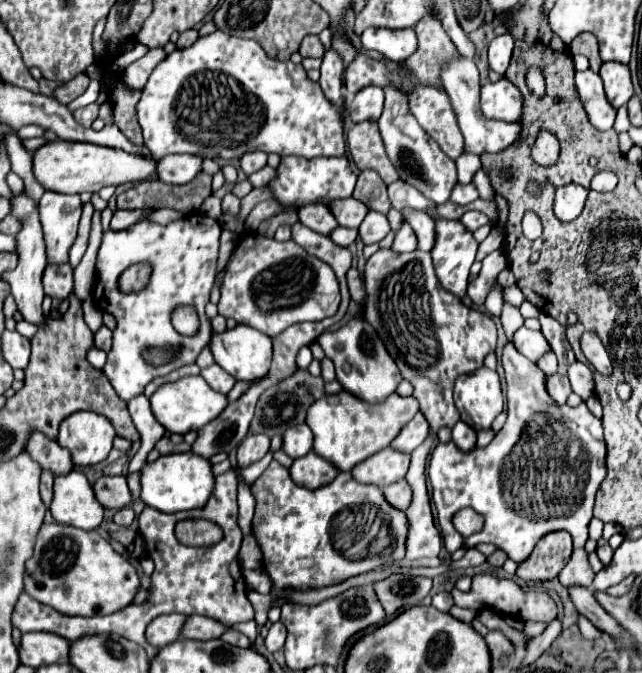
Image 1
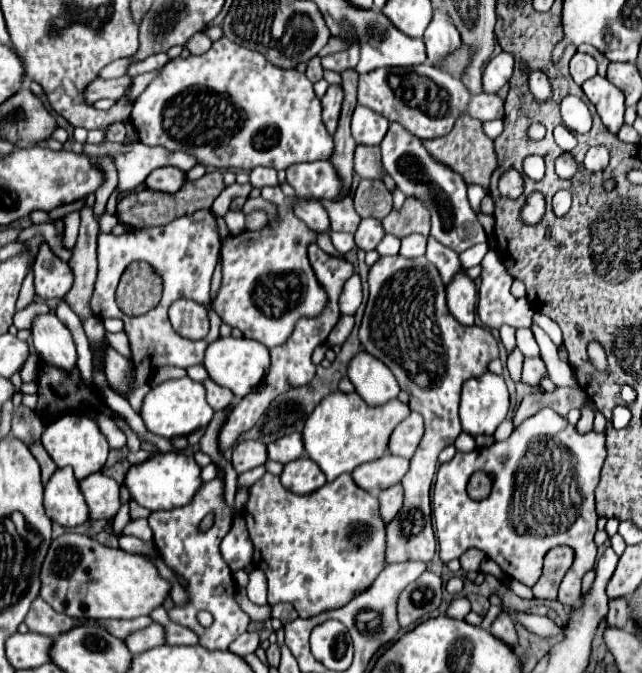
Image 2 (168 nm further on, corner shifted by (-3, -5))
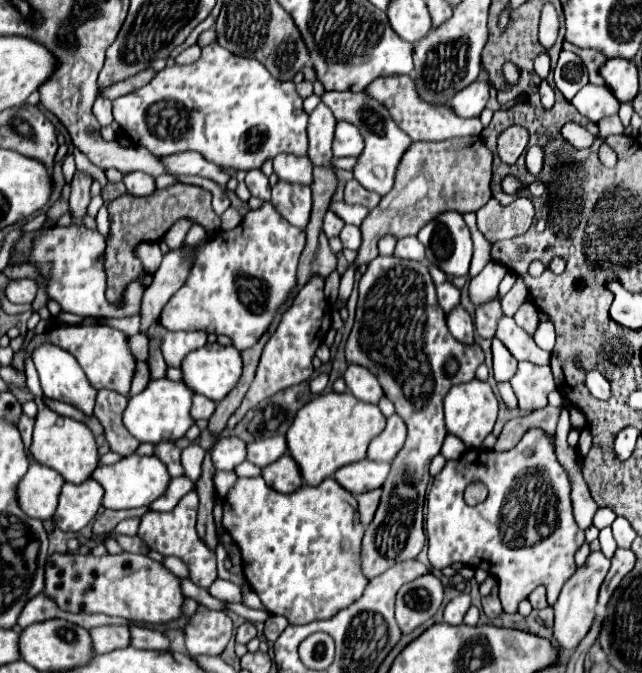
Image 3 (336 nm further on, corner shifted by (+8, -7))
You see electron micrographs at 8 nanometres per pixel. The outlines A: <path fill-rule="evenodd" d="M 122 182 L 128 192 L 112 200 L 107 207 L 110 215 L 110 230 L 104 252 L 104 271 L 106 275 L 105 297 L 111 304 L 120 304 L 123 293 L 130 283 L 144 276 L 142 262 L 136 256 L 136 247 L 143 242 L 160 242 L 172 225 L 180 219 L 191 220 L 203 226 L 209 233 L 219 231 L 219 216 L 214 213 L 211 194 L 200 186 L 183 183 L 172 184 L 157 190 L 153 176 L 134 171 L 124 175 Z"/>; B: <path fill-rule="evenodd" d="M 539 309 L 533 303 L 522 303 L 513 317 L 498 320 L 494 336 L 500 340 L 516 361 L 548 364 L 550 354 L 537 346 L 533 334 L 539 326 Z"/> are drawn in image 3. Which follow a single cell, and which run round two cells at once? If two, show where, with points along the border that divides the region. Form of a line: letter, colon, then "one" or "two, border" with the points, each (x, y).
A: two, border (156, 190), (142, 196), (126, 193)
B: two, border (513, 317), (512, 319), (518, 325), (532, 335)

